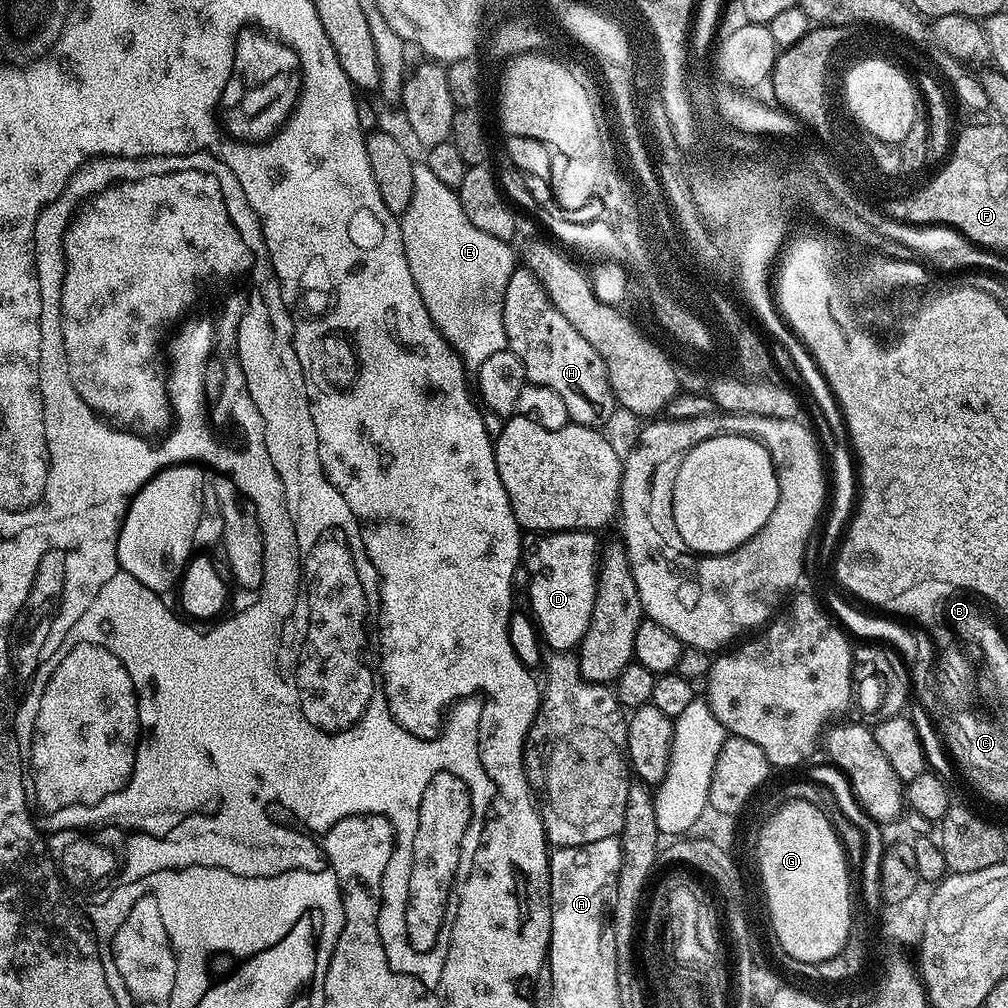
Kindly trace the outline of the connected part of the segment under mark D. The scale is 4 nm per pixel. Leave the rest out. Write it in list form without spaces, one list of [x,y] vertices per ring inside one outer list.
[[[550,532],[539,537],[540,540],[532,548],[532,553],[527,553],[526,568],[528,564],[528,600],[532,603],[532,612],[536,615],[536,620],[540,623],[540,636],[549,644],[552,652],[571,653],[573,650],[579,649],[582,638],[586,634],[586,630],[590,626],[590,618],[594,614],[594,604],[596,598],[596,580],[598,577],[598,548],[596,552],[597,537],[591,532]]]

